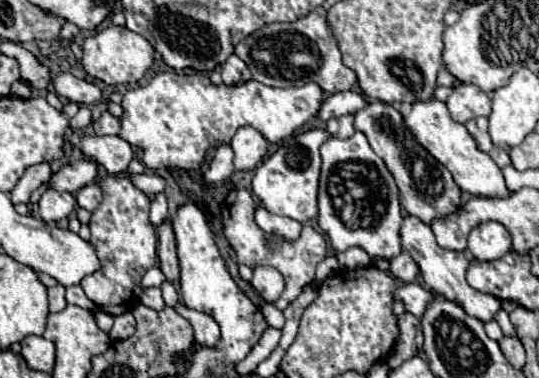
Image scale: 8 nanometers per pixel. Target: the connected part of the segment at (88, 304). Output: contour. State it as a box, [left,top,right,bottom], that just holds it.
[67,286,97,312]

